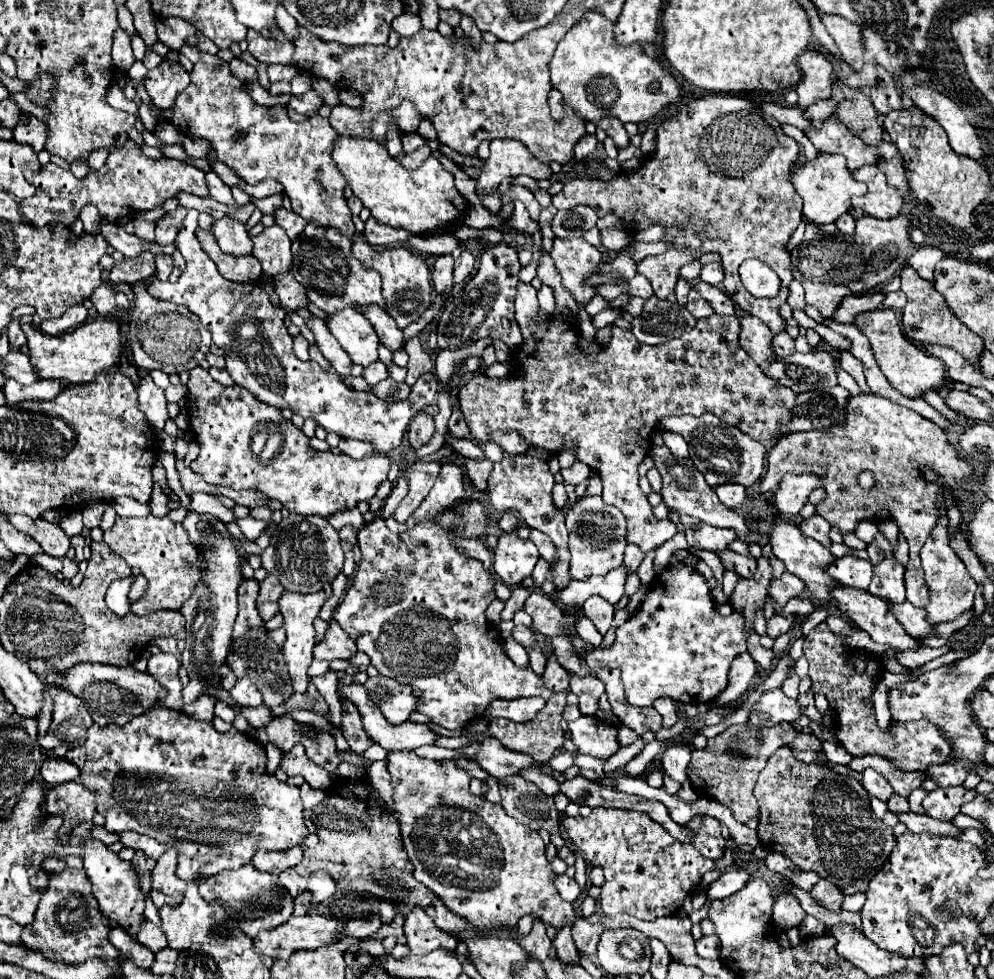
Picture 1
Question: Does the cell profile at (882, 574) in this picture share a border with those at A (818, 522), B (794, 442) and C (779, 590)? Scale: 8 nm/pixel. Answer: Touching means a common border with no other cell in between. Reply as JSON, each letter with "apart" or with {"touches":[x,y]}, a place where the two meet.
{"A":"apart","B":{"touches":[904,583]},"C":"apart"}

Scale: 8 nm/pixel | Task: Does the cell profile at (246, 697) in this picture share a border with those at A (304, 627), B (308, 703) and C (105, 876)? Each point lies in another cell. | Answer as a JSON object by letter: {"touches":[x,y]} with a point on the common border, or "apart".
{"A":"apart","B":"apart","C":"apart"}

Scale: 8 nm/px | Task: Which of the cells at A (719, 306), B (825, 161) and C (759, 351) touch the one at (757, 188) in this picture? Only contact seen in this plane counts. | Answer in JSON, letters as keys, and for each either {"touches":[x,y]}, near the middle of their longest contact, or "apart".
{"A":{"touches":[730,298]},"B":{"touches":[796,190]},"C":{"touches":[758,319]}}

